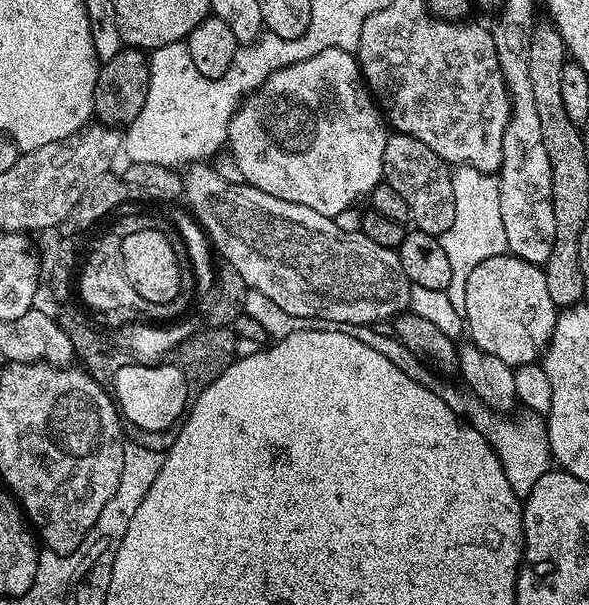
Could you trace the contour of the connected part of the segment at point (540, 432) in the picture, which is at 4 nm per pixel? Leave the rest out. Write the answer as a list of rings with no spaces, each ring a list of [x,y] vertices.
[[[454,380],[444,381],[447,382],[444,383],[443,389],[441,388],[441,396],[445,399],[445,403],[458,417],[466,419],[495,448],[495,454],[503,464],[505,479],[509,479],[509,487],[513,487],[515,494],[521,499],[525,499],[529,491],[533,489],[534,483],[537,483],[553,465],[546,420],[538,414],[523,413],[523,416],[516,419],[515,425],[510,425],[503,418],[506,416],[500,415],[496,410],[488,407],[476,393],[472,393],[462,384],[454,385],[451,382]]]

